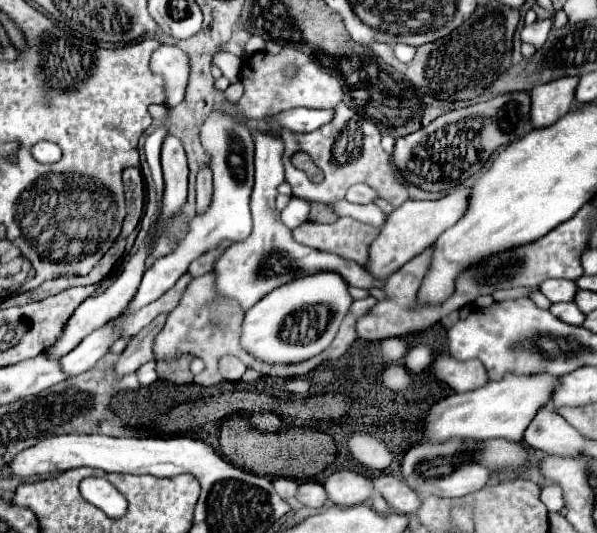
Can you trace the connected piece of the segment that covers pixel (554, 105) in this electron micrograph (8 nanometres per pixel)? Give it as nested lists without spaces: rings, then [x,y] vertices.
[[[561,78],[559,82],[549,82],[549,86],[535,86],[531,90],[531,112],[529,124],[537,128],[547,128],[555,124],[573,106],[573,90],[579,78]]]

